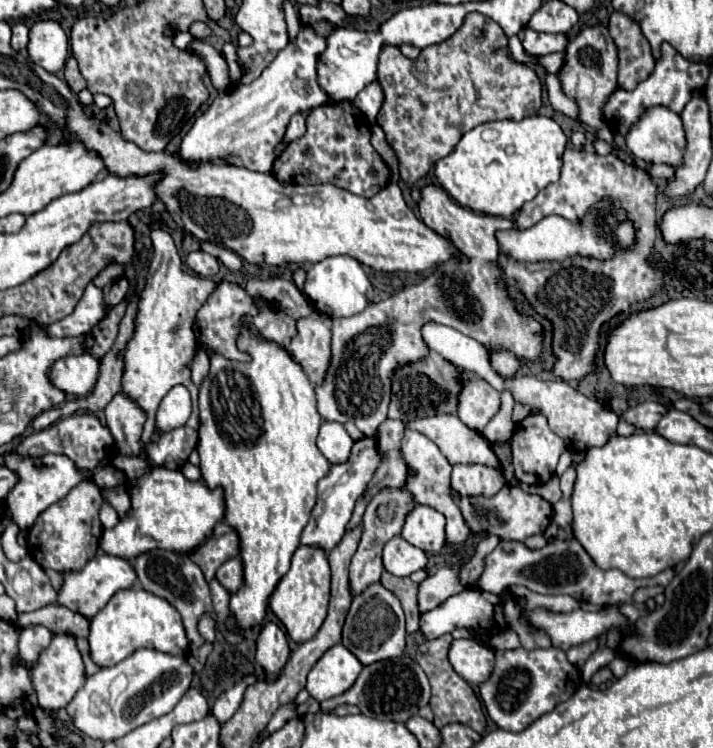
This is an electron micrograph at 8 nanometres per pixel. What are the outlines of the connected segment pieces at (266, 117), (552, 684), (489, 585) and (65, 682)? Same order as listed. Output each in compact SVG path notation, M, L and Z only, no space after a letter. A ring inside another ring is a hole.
M300 26L296 40L292 40L272 64L252 84L236 86L230 92L220 92L210 108L196 118L190 132L184 136L178 154L186 162L208 162L222 158L236 166L246 166L254 172L270 172L274 162L274 148L282 140L286 126L294 114L328 104L330 98L320 90L316 78L316 62L328 46L328 36L316 34L312 26Z
M542 648L542 650L494 650L496 662L492 674L480 688L480 700L486 706L492 722L508 732L520 732L542 714L556 708L556 704L568 700L576 688L582 684L582 678L574 664L568 662L564 650L560 648Z
M556 538L548 542L542 550L528 550L522 542L500 542L494 552L484 558L484 570L476 580L474 588L484 590L490 594L502 594L510 586L526 586L532 592L540 594L568 594L576 600L600 604L600 606L614 606L624 604L640 586L668 586L672 580L674 570L664 570L652 578L634 580L622 574L620 570L602 570L596 568L592 558L582 550L582 544L572 538Z
M56 634L50 642L50 646L46 650L40 652L38 662L28 670L30 674L30 682L38 700L38 706L44 710L44 714L48 714L50 718L58 720L58 710L64 708L76 694L76 690L84 684L86 676L84 676L84 664L82 664L82 656L76 648L76 642L72 636L68 634Z

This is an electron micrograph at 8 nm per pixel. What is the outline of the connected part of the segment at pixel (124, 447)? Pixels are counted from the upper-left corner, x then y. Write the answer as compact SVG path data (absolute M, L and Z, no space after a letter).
M116 394L114 400L104 410L108 428L114 438L116 452L122 456L140 456L142 454L142 424L146 414L134 406L122 394Z

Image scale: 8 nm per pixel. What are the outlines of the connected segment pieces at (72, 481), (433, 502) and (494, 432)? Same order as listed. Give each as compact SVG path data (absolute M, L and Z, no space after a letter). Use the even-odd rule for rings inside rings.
M8 454L4 458L4 466L14 470L18 476L20 476L20 482L12 488L12 492L8 494L6 498L6 508L10 510L10 516L12 520L18 524L18 528L22 532L28 532L36 518L52 504L56 504L58 500L62 500L78 482L90 478L90 474L82 474L74 468L74 462L66 456L54 456L54 454L48 454L48 456L42 456L42 458L20 458L16 454Z
M406 430L402 440L402 454L408 464L408 476L406 476L406 490L412 490L412 498L416 498L416 504L432 506L434 510L440 510L446 518L446 544L462 544L468 540L470 530L460 514L460 508L456 506L454 498L450 496L450 470L452 466L448 460L440 454L438 446L430 442L424 434Z
M504 392L502 396L502 410L492 418L492 422L482 430L484 438L492 444L504 444L508 442L508 438L512 438L516 424L510 420L512 416L512 406L514 406L514 398L512 394Z

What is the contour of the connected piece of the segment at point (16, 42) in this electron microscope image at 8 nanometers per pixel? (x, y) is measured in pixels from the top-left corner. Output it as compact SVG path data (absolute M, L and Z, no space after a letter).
M24 22L12 24L12 48L16 52L20 52L20 50L24 50L28 46L28 34L30 34L30 30L28 30L28 26Z

